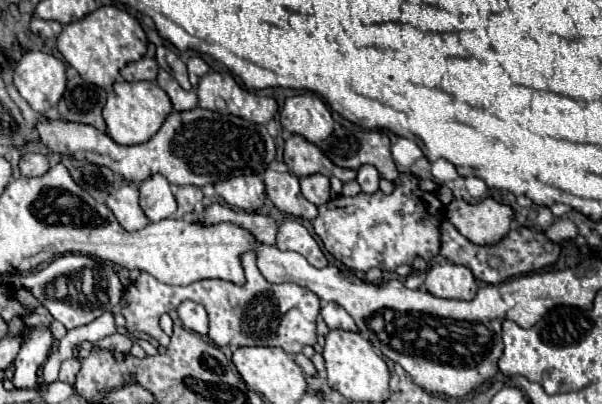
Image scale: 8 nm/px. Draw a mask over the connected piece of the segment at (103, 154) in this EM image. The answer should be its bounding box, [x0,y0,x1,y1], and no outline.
[37,106,275,186]

